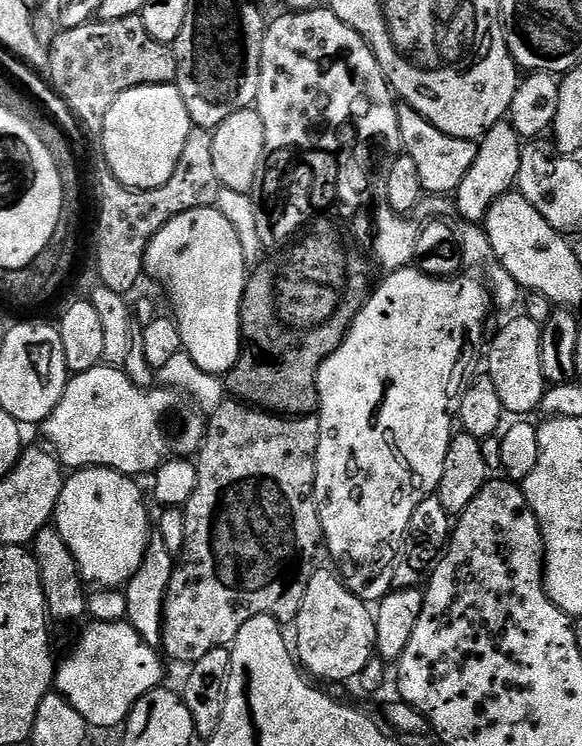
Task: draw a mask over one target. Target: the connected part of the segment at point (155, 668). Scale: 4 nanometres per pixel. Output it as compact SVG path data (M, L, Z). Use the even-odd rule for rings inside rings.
M92 620L84 626L72 653L61 664L59 661L55 665L55 691L66 698L66 702L74 706L74 710L78 710L93 729L119 729L127 720L134 702L165 683L165 661L161 653L150 647L138 630L124 620Z

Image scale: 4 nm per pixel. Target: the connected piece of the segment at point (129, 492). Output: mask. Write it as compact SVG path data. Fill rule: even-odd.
M81 468L64 481L54 526L62 534L80 571L80 579L104 590L127 585L148 549L150 516L135 479L112 468ZM92 583L92 584L91 584Z

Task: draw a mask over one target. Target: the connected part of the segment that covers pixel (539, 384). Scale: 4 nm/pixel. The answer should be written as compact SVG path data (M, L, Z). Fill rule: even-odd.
M517 314L492 340L492 349L488 352L486 374L498 389L498 398L502 398L505 413L513 417L524 418L539 409L544 397L546 381L542 374L542 346L540 345L541 325L530 322L530 318Z

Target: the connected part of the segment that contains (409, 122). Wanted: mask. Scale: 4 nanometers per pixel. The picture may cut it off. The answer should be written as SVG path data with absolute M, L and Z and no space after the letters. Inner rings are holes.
M397 103L396 113L398 114L398 134L403 155L414 158L425 193L436 198L455 193L462 178L466 178L470 166L474 166L477 141L454 138L450 134L438 130L438 126L434 126L422 114L418 114L418 110L414 110L414 106L409 104Z

